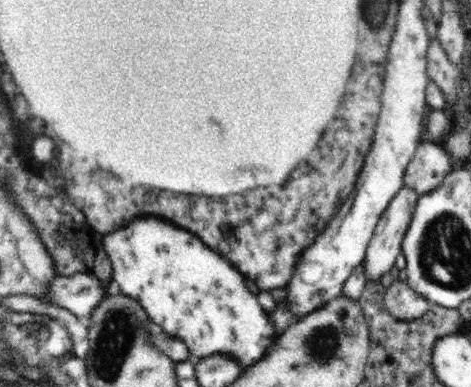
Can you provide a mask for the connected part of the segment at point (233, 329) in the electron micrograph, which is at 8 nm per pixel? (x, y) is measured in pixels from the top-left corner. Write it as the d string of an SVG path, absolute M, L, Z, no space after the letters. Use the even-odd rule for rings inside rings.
M136 217L115 232L99 237L109 257L112 280L118 283L121 293L130 296L144 308L154 328L186 343L193 362L202 361L210 355L232 357L243 371L262 361L276 343L276 326L270 322L265 311L246 286L246 277L212 247L200 241L190 231L178 229L168 221L156 217Z

